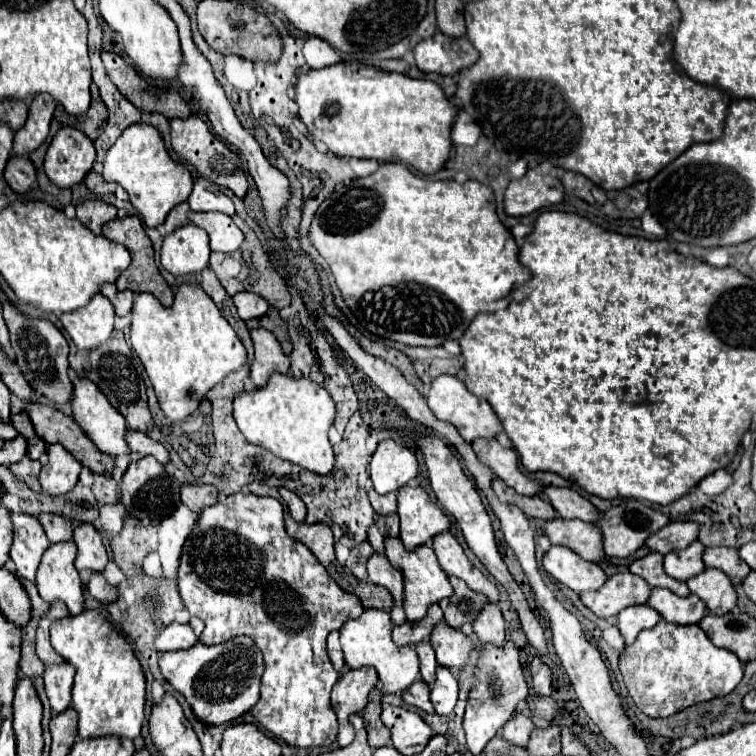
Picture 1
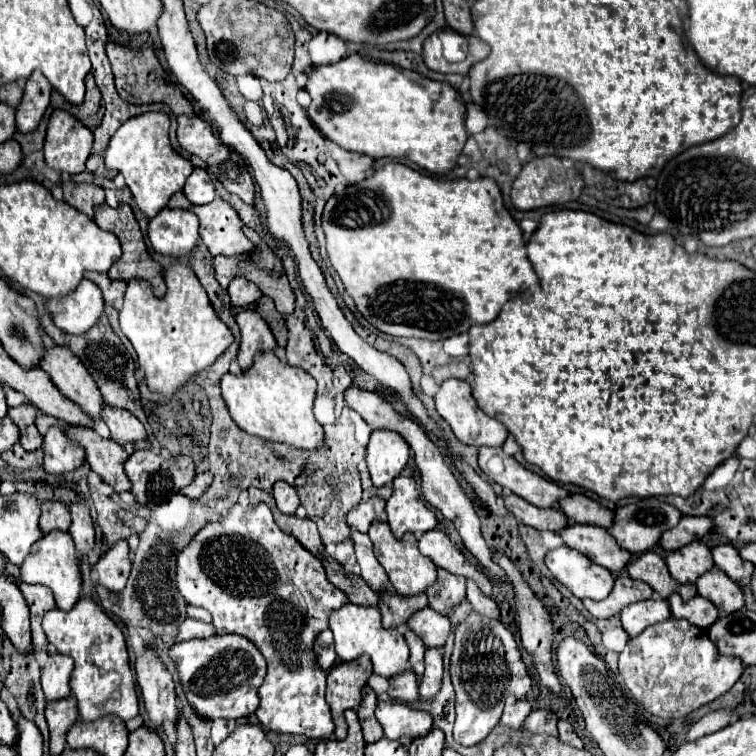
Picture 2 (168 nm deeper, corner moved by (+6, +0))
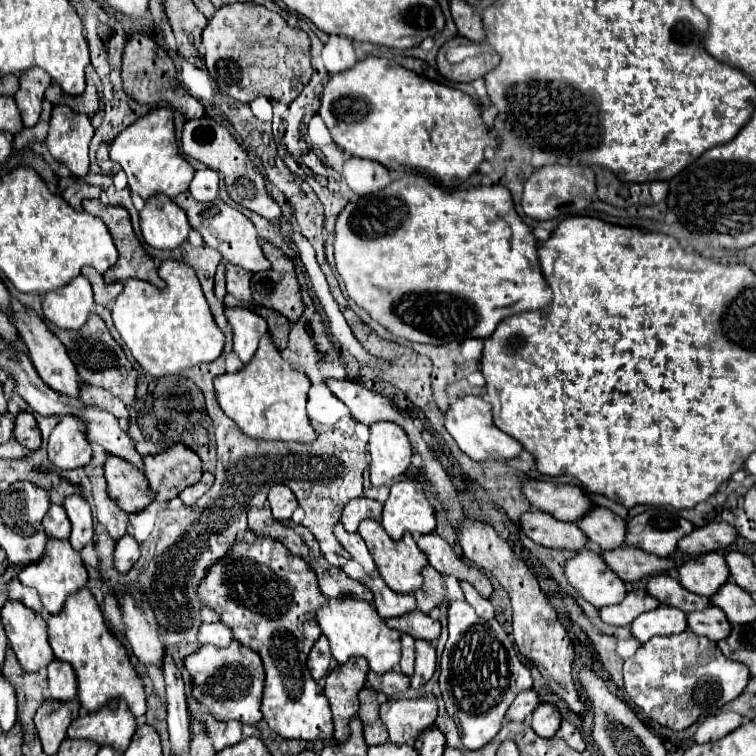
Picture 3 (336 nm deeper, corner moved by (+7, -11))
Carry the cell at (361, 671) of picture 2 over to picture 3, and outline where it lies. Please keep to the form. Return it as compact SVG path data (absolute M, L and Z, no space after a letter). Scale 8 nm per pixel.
M352 657L348 663L338 665L326 677L324 693L332 707L334 741L344 743L350 737L348 721L358 713L358 693L366 683L368 661L364 657Z

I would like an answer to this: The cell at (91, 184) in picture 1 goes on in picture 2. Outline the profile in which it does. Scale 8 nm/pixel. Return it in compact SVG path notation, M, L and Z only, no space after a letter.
M91 154L91 156L89 156L89 160L87 160L87 170L89 170L89 172L103 174L103 176L107 176L107 178L115 178L115 174L117 174L117 170L111 170L111 168L105 166L101 154Z

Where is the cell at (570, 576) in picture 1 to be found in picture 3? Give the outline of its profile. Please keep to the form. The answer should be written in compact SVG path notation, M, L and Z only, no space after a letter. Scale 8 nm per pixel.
M582 549L578 551L574 557L570 557L564 565L564 575L570 583L572 589L576 589L576 593L586 599L588 603L592 603L594 607L604 607L604 605L614 605L614 603L620 603L624 599L624 593L626 593L626 587L624 583L616 577L616 573L608 571L604 567L604 561L598 557L596 551L592 549Z

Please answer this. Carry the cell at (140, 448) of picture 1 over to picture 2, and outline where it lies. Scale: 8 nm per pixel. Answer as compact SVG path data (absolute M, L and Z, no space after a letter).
M103 404L101 418L109 426L111 438L115 442L119 442L119 444L133 442L133 444L137 444L137 442L145 440L145 428L143 428L143 424L129 410L111 408L109 404Z

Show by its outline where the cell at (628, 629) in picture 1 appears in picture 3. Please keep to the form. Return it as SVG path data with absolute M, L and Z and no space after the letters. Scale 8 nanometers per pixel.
M664 605L648 613L640 613L630 625L632 637L638 639L640 643L646 643L656 635L682 633L684 629L686 629L686 613L674 607L664 607Z

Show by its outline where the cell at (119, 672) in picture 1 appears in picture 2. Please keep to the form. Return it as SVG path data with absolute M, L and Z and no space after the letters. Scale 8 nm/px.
M81 596L69 612L59 608L49 610L43 618L43 630L59 654L75 660L71 692L79 700L81 720L91 722L107 714L117 714L121 720L129 720L139 714L139 698L123 632L89 596Z

